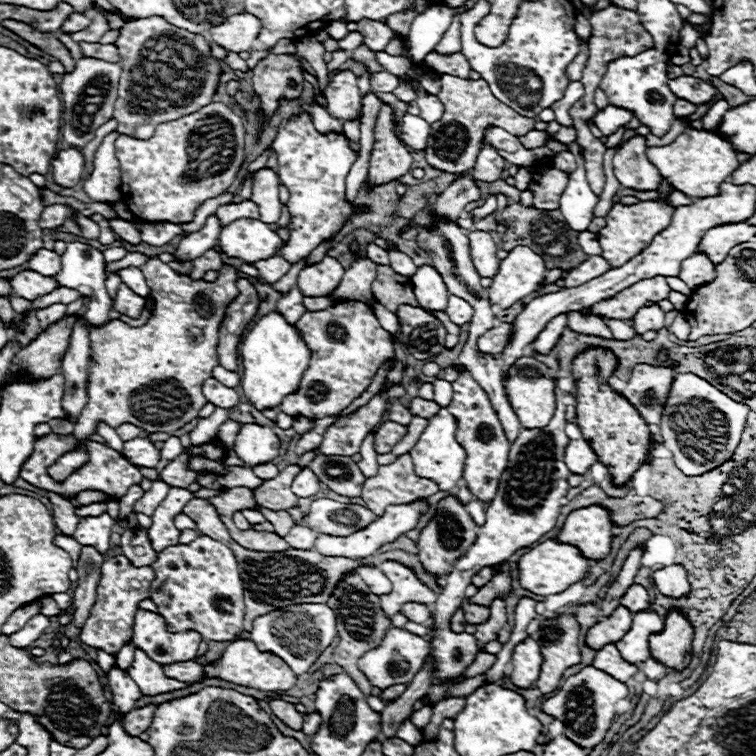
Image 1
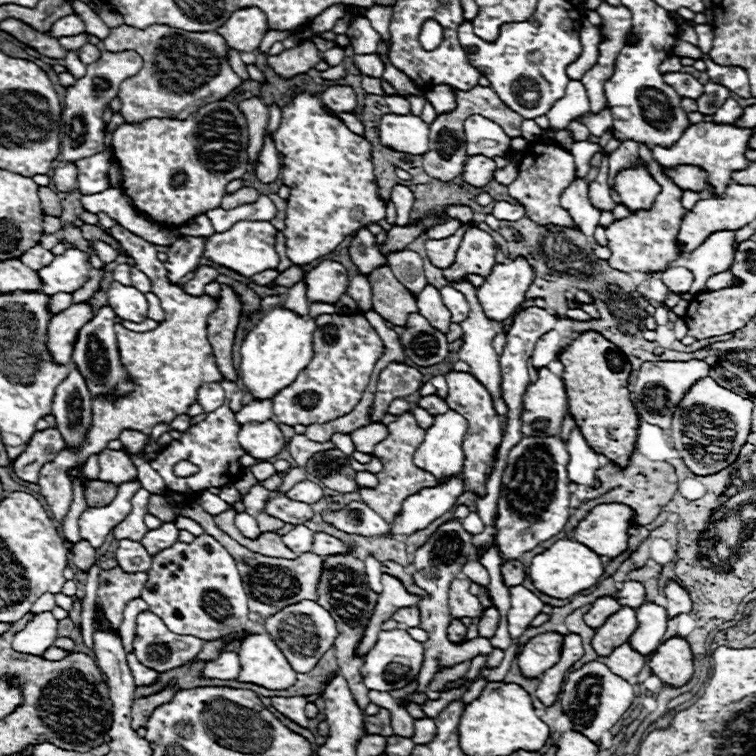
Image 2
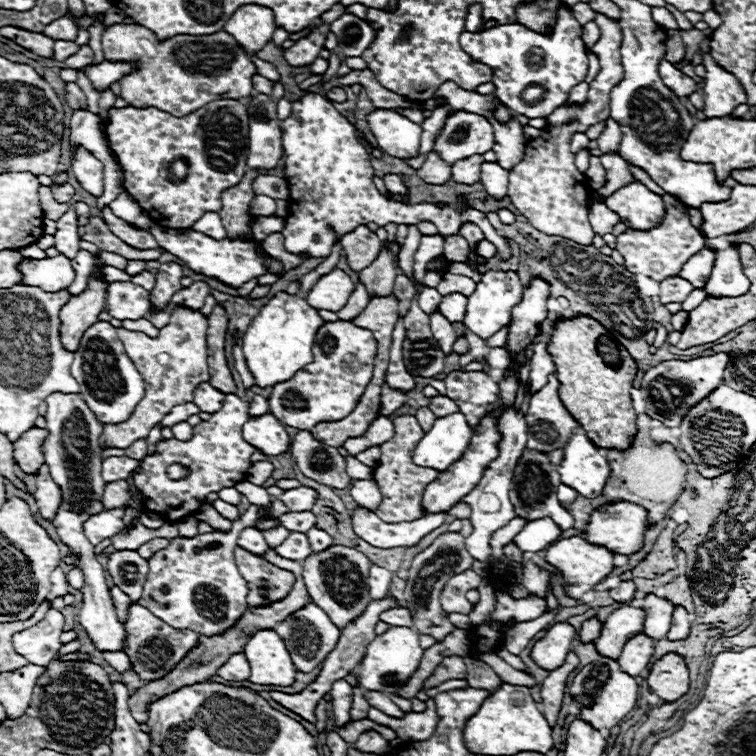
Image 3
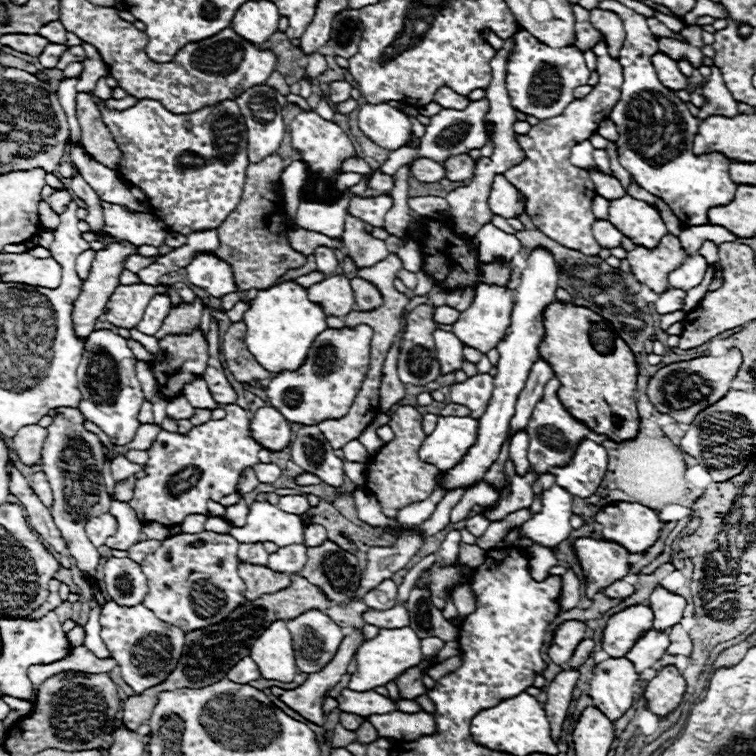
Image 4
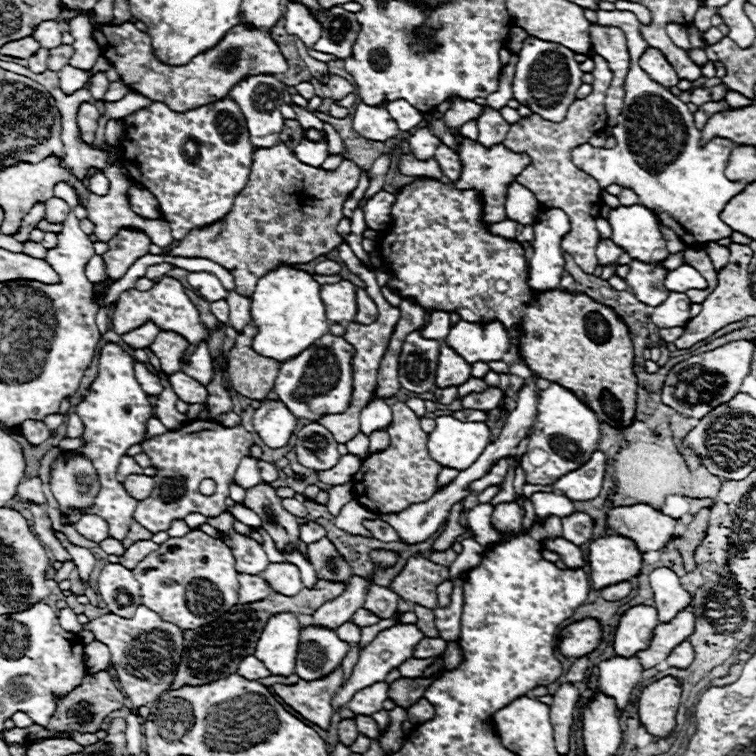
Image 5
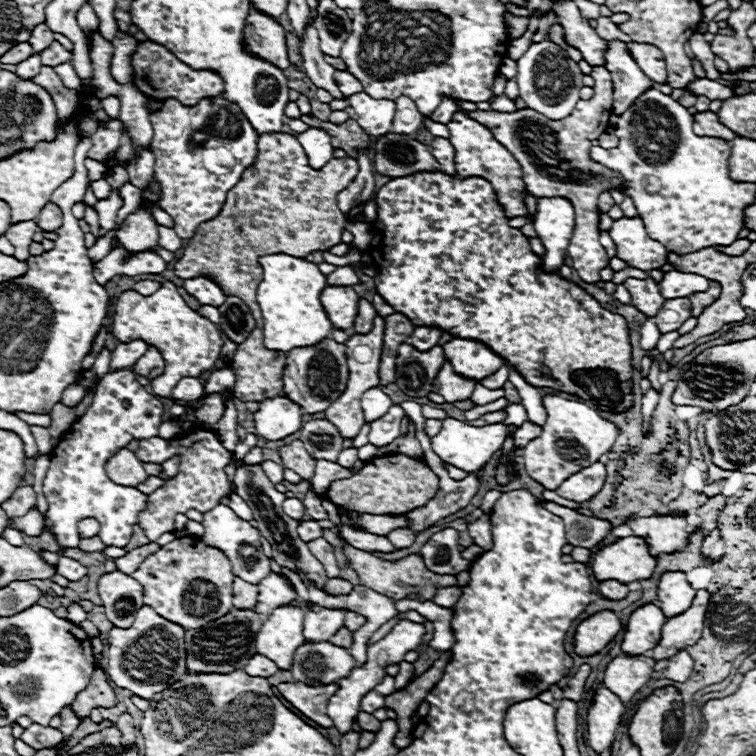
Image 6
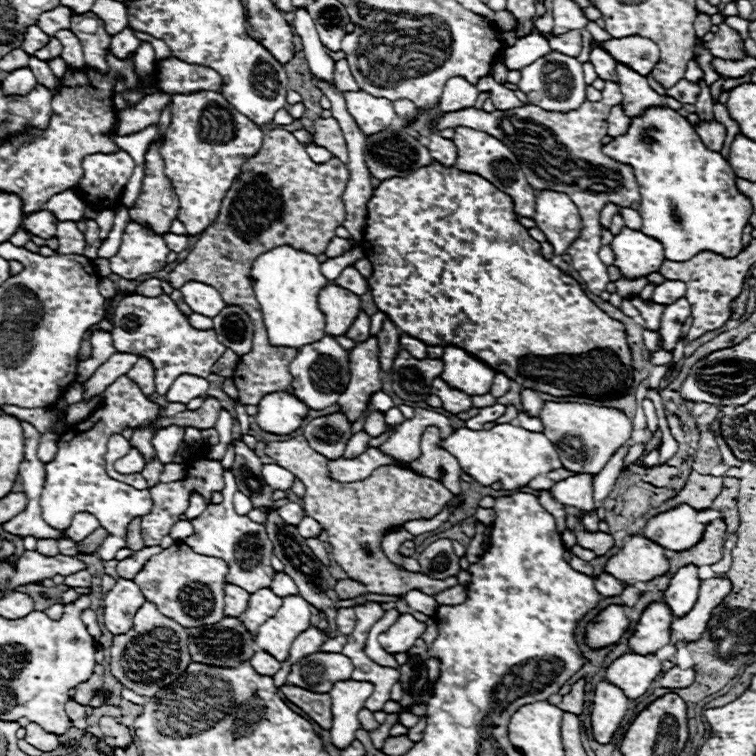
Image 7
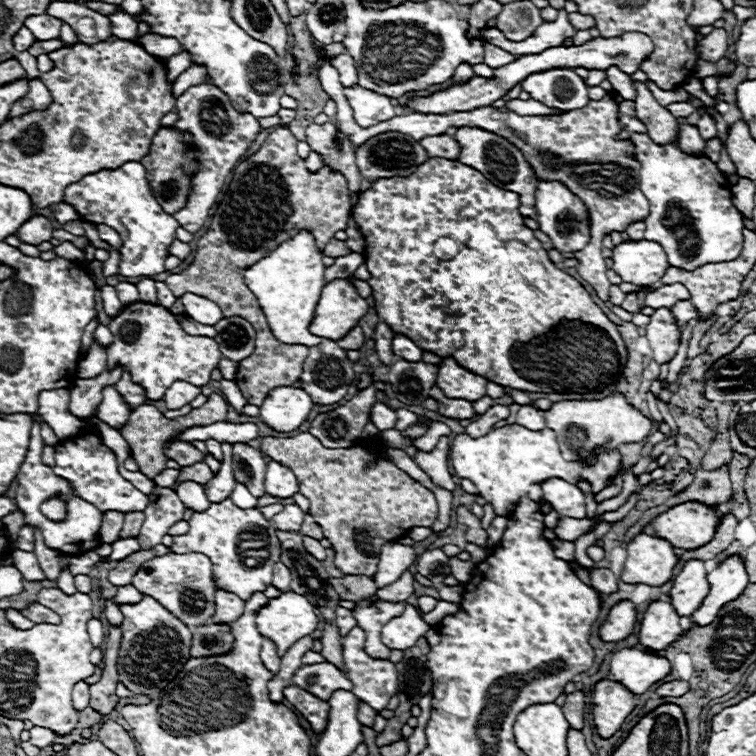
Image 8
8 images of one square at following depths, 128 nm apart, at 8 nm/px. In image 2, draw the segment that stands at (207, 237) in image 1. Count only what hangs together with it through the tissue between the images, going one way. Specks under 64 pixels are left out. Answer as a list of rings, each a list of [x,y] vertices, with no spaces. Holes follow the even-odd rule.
[[[186,236],[182,240],[176,240],[166,252],[168,260],[164,264],[168,270],[168,280],[172,284],[180,284],[180,278],[198,266],[202,258],[202,250],[204,250],[202,236]]]

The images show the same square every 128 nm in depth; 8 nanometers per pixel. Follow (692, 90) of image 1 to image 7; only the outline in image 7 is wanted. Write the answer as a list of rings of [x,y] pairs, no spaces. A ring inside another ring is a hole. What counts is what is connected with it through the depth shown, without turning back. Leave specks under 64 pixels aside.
[[[626,36],[626,38],[612,38],[606,42],[600,42],[600,48],[610,52],[610,56],[616,62],[626,64],[634,72],[646,76],[654,68],[654,64],[660,60],[660,50],[656,42],[642,36]]]

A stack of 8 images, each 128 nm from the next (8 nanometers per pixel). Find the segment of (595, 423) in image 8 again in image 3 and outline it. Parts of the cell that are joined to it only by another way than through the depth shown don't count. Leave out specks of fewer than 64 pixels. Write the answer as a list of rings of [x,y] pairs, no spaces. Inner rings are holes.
[[[554,374],[548,376],[548,384],[530,398],[530,412],[526,414],[528,424],[528,448],[538,452],[552,452],[564,448],[580,424],[560,404],[558,380]]]

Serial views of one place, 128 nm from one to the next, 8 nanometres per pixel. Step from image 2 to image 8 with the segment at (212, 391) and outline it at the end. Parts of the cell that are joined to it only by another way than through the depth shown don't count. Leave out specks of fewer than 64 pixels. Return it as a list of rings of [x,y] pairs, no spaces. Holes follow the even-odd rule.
[[[174,382],[168,388],[168,392],[164,396],[164,402],[166,402],[168,410],[176,410],[176,408],[182,408],[184,404],[190,404],[198,394],[200,394],[200,388],[194,388],[192,384]]]

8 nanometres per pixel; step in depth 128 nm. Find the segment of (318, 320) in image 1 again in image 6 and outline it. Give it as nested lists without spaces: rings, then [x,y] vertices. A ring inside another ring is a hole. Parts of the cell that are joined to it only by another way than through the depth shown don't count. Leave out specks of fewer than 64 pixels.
[[[324,338],[314,346],[294,348],[286,356],[284,368],[284,396],[294,400],[304,412],[324,412],[344,390],[348,384],[348,364],[344,354],[344,344],[334,342],[332,338]]]

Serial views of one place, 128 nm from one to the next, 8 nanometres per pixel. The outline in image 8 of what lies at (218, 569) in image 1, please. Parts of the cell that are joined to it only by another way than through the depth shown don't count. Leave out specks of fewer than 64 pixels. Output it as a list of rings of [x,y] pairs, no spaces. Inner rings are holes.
[[[200,552],[188,554],[164,554],[152,560],[146,560],[132,578],[132,586],[142,594],[158,600],[168,612],[174,612],[188,626],[210,624],[210,616],[214,614],[214,582],[212,582],[212,562],[208,556]]]

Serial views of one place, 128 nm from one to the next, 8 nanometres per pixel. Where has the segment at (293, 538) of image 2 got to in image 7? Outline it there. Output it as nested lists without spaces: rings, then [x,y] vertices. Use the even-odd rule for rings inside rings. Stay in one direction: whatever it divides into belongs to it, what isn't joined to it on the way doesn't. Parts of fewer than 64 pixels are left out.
[[[262,588],[250,596],[248,608],[240,616],[240,622],[246,626],[246,630],[252,636],[256,636],[258,624],[262,624],[262,620],[268,620],[270,616],[274,616],[274,612],[280,608],[280,604],[282,604],[280,596],[274,596],[270,588]]]

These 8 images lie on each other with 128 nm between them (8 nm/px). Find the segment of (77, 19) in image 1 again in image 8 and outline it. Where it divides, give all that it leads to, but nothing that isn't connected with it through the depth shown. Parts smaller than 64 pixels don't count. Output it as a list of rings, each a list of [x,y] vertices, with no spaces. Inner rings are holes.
[[[22,26],[20,30],[18,30],[18,34],[14,36],[14,50],[16,52],[24,52],[26,48],[30,48],[30,44],[34,44],[34,36],[30,34],[30,30],[26,28],[26,26]]]

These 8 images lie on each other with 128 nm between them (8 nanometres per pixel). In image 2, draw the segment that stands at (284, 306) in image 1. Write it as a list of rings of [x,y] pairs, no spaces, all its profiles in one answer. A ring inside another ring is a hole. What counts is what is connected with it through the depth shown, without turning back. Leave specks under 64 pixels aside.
[[[300,280],[292,288],[288,288],[288,294],[282,298],[282,306],[294,310],[300,316],[308,316],[308,298],[306,298],[306,282]]]

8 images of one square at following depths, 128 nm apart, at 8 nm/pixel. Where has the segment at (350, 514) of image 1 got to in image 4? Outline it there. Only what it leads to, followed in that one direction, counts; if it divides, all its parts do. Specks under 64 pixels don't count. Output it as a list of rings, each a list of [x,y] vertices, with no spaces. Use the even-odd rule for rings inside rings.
[[[456,488],[452,492],[448,492],[436,506],[434,514],[424,522],[424,524],[418,524],[416,528],[424,534],[424,536],[434,536],[438,530],[442,530],[448,522],[450,522],[450,508],[464,496],[468,488]]]

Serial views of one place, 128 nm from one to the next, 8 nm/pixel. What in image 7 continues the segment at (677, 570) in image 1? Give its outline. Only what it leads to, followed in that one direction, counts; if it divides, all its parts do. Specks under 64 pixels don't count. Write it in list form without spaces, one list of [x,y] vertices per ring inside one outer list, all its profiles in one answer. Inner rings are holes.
[[[672,668],[668,670],[662,680],[660,686],[662,688],[686,688],[694,682],[694,672],[692,670],[680,670],[680,668]]]

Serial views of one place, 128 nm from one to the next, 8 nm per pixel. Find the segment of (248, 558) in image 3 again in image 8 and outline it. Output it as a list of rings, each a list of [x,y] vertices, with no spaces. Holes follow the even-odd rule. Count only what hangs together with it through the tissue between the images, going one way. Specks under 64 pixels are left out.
[[[216,590],[214,602],[216,602],[216,612],[212,616],[214,624],[232,624],[244,612],[244,602],[238,600],[238,596],[234,596],[230,592]]]

